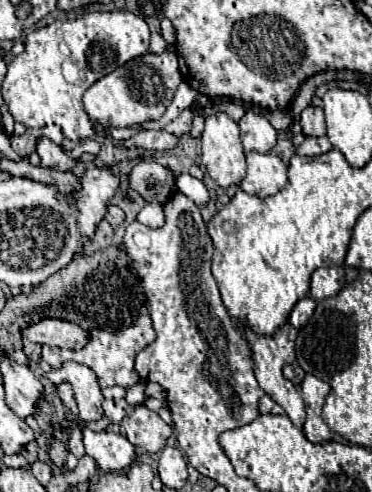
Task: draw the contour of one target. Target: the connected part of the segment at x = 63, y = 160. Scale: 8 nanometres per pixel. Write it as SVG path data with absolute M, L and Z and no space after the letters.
M48 137L38 139L36 153L40 155L44 167L52 167L52 169L58 169L58 171L70 171L72 169L72 159L66 155L62 145L56 145Z

